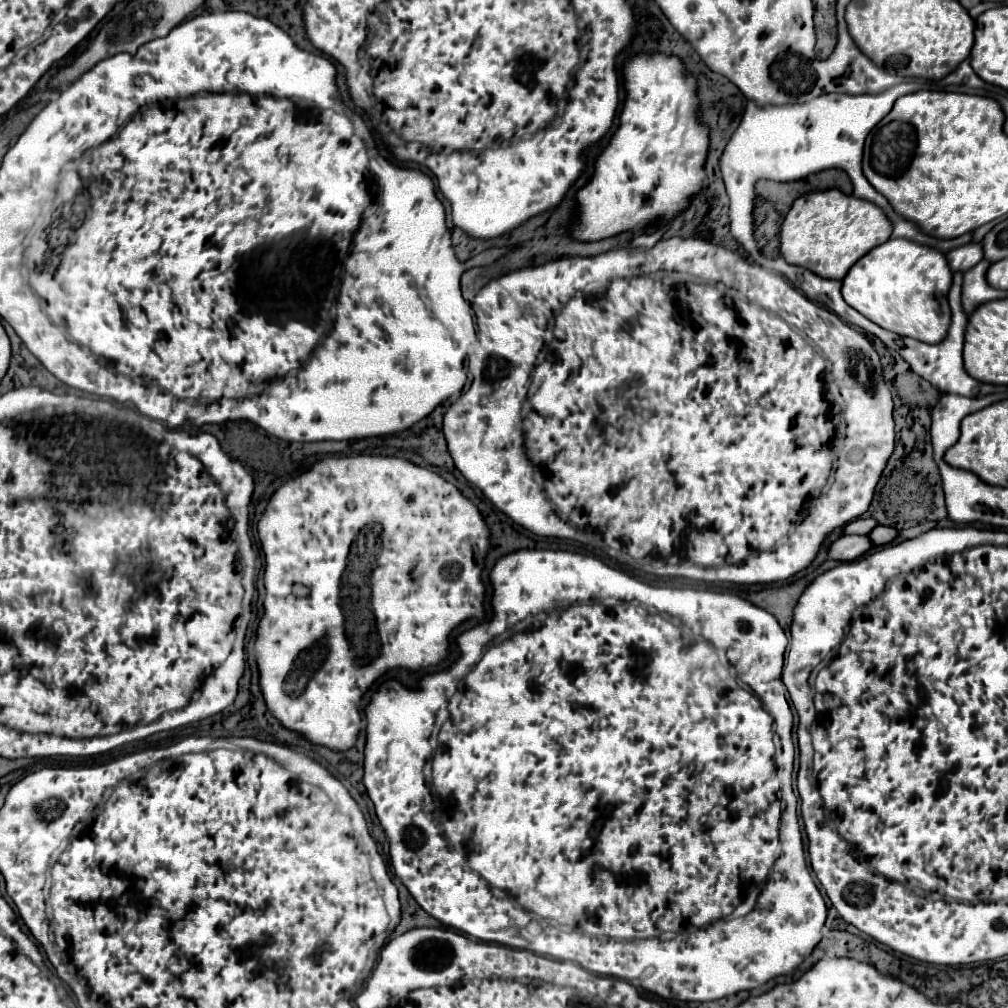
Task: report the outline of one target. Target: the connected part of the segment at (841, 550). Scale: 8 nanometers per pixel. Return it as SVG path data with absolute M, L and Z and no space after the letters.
M842 535L830 547L830 557L838 561L854 561L860 555L868 553L874 547L870 537L866 535Z

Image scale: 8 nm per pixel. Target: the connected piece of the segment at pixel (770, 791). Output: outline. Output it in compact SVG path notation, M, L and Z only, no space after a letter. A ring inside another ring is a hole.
M522 549L522 551L510 553L496 561L490 573L490 581L494 587L494 595L492 595L494 617L458 637L458 649L460 649L458 661L446 671L424 674L418 689L409 690L402 687L398 681L382 683L378 691L374 693L374 699L370 699L366 707L368 727L366 727L366 749L364 749L364 757L366 757L364 759L364 785L366 789L370 789L368 795L372 797L376 805L376 815L386 835L390 837L390 857L392 857L394 873L402 879L402 883L408 887L408 891L418 901L418 905L440 923L452 929L458 929L474 939L500 943L512 949L528 949L532 953L538 953L554 961L570 961L582 969L588 969L590 975L622 979L626 983L638 981L646 991L656 993L664 999L716 1001L738 991L756 989L778 975L792 973L804 961L804 957L816 947L816 943L822 939L820 929L826 921L826 903L818 891L822 883L814 875L814 869L810 865L810 855L806 855L804 859L804 845L802 845L798 813L796 813L798 801L796 801L793 789L792 721L794 717L792 717L787 700L786 687L781 679L788 641L786 641L784 629L778 625L774 615L770 615L768 611L732 593L718 593L707 588L688 589L684 578L678 577L672 580L671 584L664 582L663 585L655 585L630 577L624 571L612 569L596 557L568 553L568 551L550 551L550 549L524 551ZM608 599L616 599L618 605L604 605L604 601ZM558 601L566 601L566 605L576 605L576 607L570 607L566 613L560 615L556 608L565 606L565 603L558 603ZM544 611L550 612L550 615L538 629L514 633L498 643L492 643L496 637L512 629L518 621ZM456 685L458 685L458 691L452 695L450 705L448 705L446 689L454 691ZM444 705L450 709L450 721L444 723L440 731L436 723L436 713ZM432 755L434 756L431 760L431 785L434 785L434 789L430 793L430 787L424 781L424 765ZM432 795L444 815L442 829L440 829L438 819L434 817L436 805L434 805ZM616 807L620 807L620 815L606 815L608 811ZM748 881L752 883L766 881L766 887L762 889L756 907L746 917L726 919L734 911L734 907L740 903L742 891L744 891L742 885ZM664 931L676 931L674 943L642 943L642 945L624 943L632 939L660 937L660 933Z

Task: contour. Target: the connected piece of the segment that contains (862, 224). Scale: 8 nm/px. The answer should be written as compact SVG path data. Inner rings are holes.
M840 189L798 197L780 227L780 251L788 263L802 265L826 279L844 279L848 269L872 247L888 241L892 223L874 203L844 195Z

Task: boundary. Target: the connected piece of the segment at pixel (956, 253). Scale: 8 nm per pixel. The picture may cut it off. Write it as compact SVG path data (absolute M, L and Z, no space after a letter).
M968 243L968 245L962 245L962 247L956 247L956 249L950 249L946 253L946 259L948 259L948 265L952 271L968 271L970 267L974 267L978 261L982 261L982 245L980 243Z

